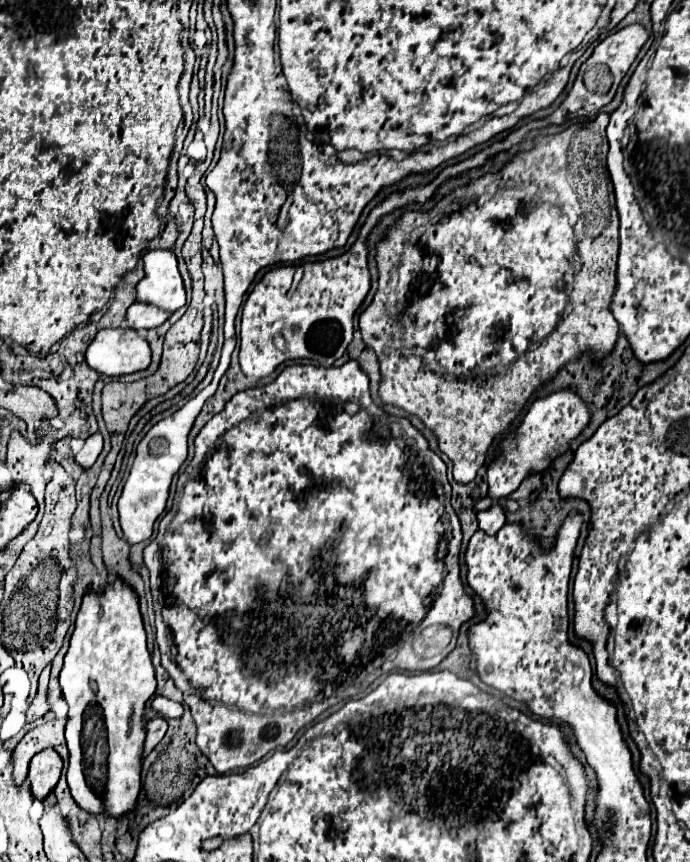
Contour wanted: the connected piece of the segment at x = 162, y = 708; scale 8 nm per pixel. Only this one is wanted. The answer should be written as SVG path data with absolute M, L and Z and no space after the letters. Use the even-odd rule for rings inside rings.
M162 696L154 698L152 710L156 710L156 712L158 712L160 716L164 716L164 718L182 718L182 712L184 712L182 704L172 702L172 700L168 700L168 698L162 698Z

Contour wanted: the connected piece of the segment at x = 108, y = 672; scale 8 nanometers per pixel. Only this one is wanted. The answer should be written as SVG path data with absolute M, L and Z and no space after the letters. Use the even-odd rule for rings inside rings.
M120 578L110 582L104 592L90 592L84 596L82 608L76 616L76 628L70 638L70 648L64 656L60 672L62 696L68 702L66 744L70 752L68 760L68 788L74 802L90 816L110 816L114 820L126 816L136 808L142 788L142 748L146 738L144 710L146 702L156 690L154 666L146 648L146 632L138 610L136 592Z

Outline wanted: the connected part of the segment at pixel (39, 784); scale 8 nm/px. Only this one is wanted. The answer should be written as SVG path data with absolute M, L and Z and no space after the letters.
M46 748L38 752L30 762L30 784L32 794L38 800L44 800L56 786L62 774L62 758L56 750Z

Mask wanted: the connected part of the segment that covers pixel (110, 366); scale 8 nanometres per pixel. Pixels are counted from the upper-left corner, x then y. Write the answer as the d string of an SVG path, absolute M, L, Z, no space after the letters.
M106 328L88 346L90 368L104 376L122 376L150 366L150 346L134 328Z

